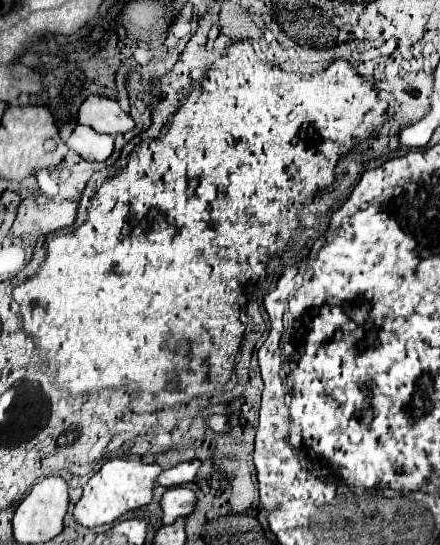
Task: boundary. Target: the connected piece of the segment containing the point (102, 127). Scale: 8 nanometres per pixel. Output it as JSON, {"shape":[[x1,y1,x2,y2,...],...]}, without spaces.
{"shape":[[88,95,78,109,78,123,90,125,98,133,118,135,134,129,134,121,122,111,116,99,102,95]]}

